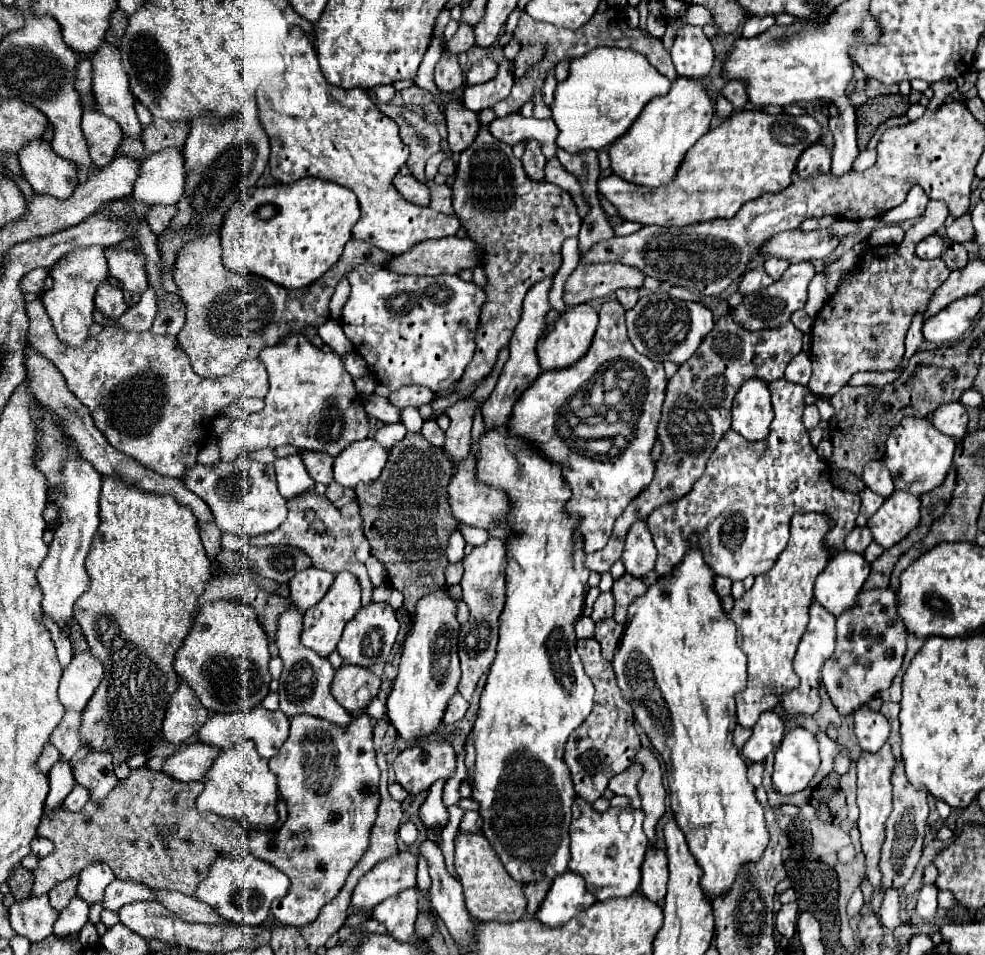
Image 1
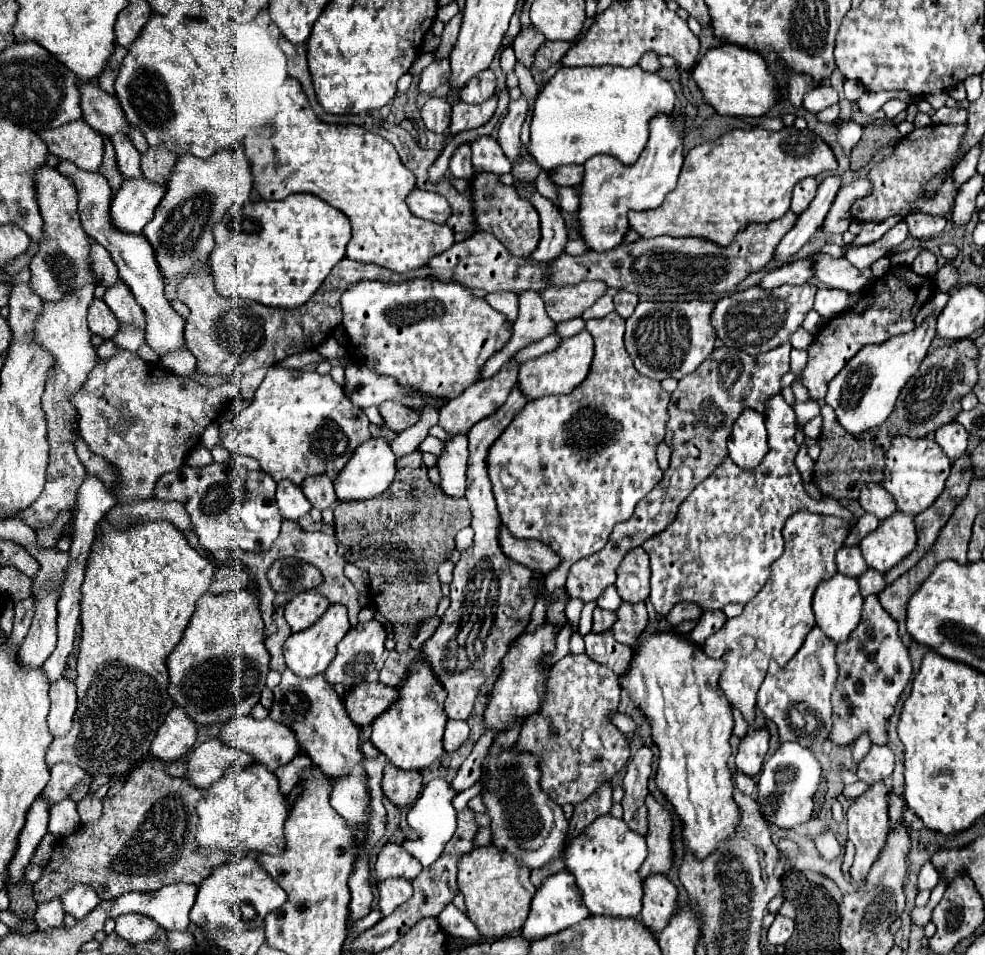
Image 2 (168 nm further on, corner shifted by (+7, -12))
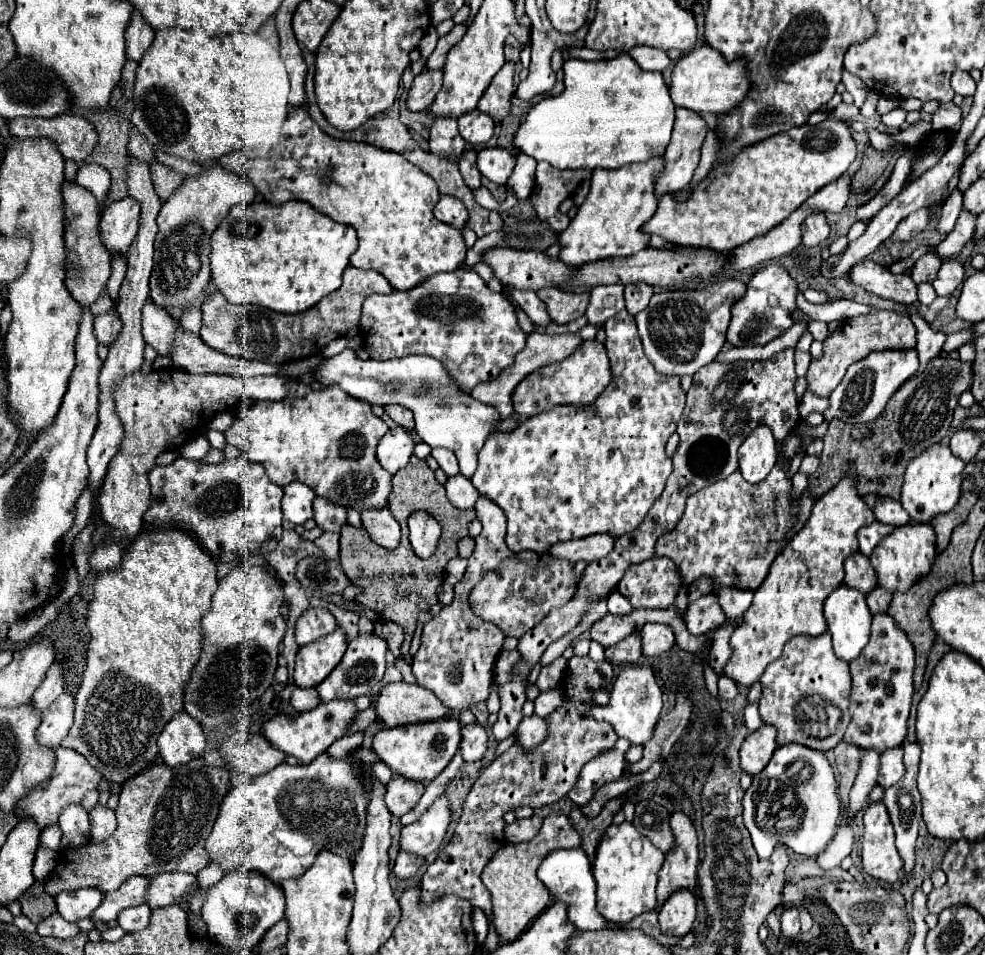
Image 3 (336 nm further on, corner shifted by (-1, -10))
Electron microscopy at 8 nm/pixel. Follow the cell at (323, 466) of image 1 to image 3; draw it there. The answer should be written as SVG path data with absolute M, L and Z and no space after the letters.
M318 496L314 500L314 520L316 520L318 528L338 532L340 526L346 522L346 510L344 510L344 506Z

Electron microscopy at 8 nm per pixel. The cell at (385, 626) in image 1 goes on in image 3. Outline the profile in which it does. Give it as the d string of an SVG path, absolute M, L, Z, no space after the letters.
M360 634L354 640L348 642L348 650L340 664L330 672L330 676L318 684L320 700L322 702L332 702L332 700L354 700L356 696L370 694L372 688L382 680L384 676L384 666L386 666L386 650L388 644L384 638L376 634Z

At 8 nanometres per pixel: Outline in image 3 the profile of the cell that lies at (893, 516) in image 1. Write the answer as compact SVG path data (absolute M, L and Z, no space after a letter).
M908 522L904 526L894 528L892 534L882 538L882 542L870 554L870 562L876 570L878 584L882 584L884 588L890 588L890 592L910 588L910 584L918 576L924 576L926 572L930 572L930 564L934 562L934 558L936 558L934 530L930 524L918 524L918 522Z

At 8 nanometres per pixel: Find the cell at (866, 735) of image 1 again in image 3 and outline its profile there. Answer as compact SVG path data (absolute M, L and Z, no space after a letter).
M888 748L880 754L880 774L878 774L878 784L882 788L894 786L904 774L904 764L902 764L902 748Z

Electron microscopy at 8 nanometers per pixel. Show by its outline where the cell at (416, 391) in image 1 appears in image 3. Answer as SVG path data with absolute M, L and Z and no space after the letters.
M390 404L390 406L386 406L384 410L386 410L386 414L388 414L396 424L400 424L400 426L406 428L406 430L414 430L414 416L412 416L412 412L410 412L408 408Z

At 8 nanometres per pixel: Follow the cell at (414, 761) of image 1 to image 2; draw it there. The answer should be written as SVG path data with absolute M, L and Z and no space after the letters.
M388 764L384 768L384 776L382 776L380 786L382 786L384 796L396 808L410 808L418 800L418 794L422 792L422 774L396 770L394 766Z

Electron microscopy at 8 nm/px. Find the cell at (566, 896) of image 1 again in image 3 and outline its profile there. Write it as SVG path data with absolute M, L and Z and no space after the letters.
M582 848L550 852L538 868L538 878L550 890L552 900L562 902L566 906L568 920L574 924L574 928L598 930L598 928L606 926L606 920L596 910L596 882L594 882L594 876L590 872L590 860L586 858Z

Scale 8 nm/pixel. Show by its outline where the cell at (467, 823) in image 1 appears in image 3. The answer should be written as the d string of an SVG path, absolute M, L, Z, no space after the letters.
M538 816L524 818L524 820L508 824L504 828L504 838L506 842L526 842L526 840L532 840L540 828L542 828L542 818Z

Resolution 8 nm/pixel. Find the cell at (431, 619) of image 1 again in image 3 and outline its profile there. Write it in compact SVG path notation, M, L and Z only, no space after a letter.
M456 714L444 716L442 720L428 720L418 724L404 724L398 728L384 728L374 734L374 750L378 758L396 774L402 774L416 782L434 780L458 752L460 744L460 720Z

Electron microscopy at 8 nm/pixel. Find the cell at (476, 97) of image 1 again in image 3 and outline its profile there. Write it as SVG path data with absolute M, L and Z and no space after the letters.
M470 110L462 114L462 118L458 118L458 126L466 142L486 144L494 134L496 124L494 124L494 118L490 118L490 114L480 112L480 110Z

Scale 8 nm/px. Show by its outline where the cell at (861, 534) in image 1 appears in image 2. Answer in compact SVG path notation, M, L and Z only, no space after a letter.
M858 546L840 548L838 554L836 554L836 566L838 566L840 574L846 574L850 578L858 578L858 576L862 576L868 570Z

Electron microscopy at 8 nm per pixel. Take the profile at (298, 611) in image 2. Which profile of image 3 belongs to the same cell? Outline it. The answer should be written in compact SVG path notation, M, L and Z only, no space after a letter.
M308 608L296 622L296 642L308 644L336 628L336 618L324 608Z

